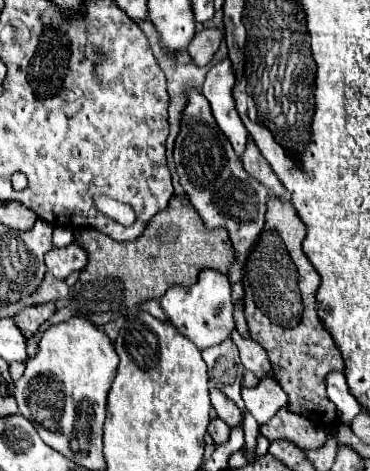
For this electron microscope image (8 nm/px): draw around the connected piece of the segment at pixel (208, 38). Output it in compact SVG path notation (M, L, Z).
M198 29L190 45L186 47L188 55L192 57L192 63L198 67L204 67L212 59L212 55L218 51L220 41L222 41L220 29Z

